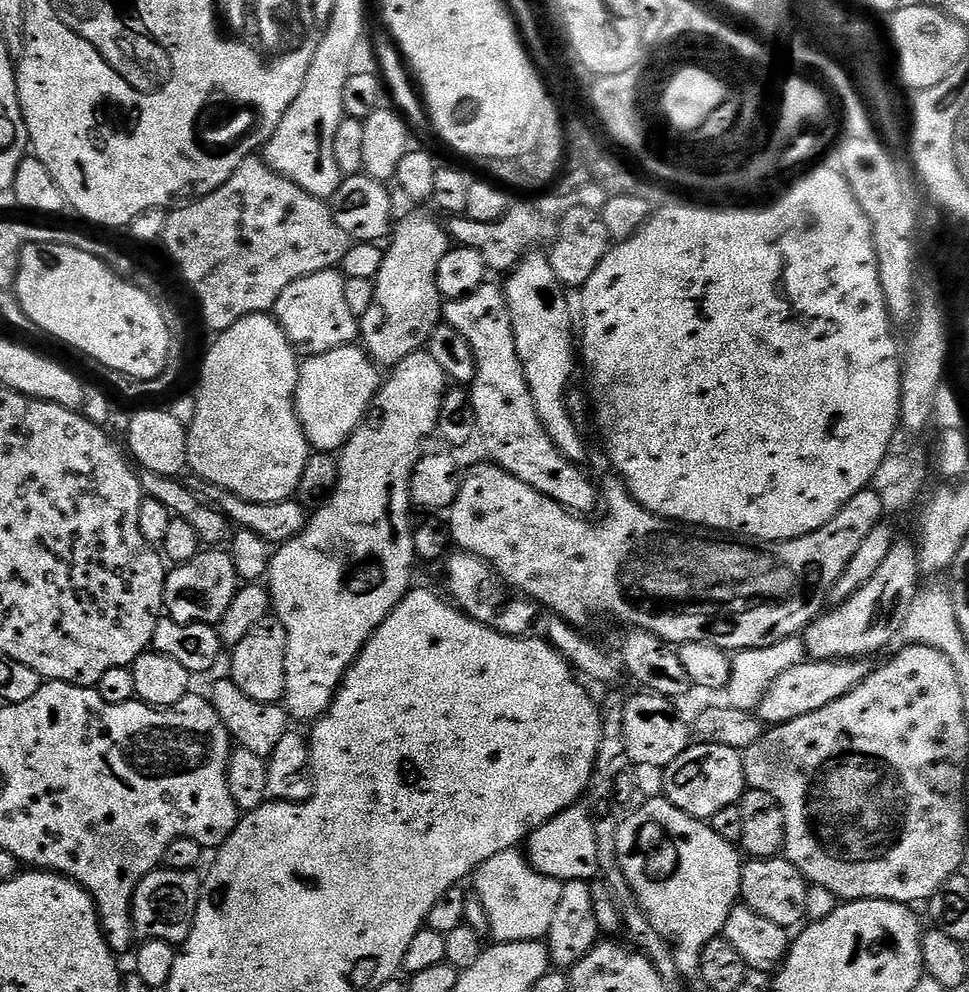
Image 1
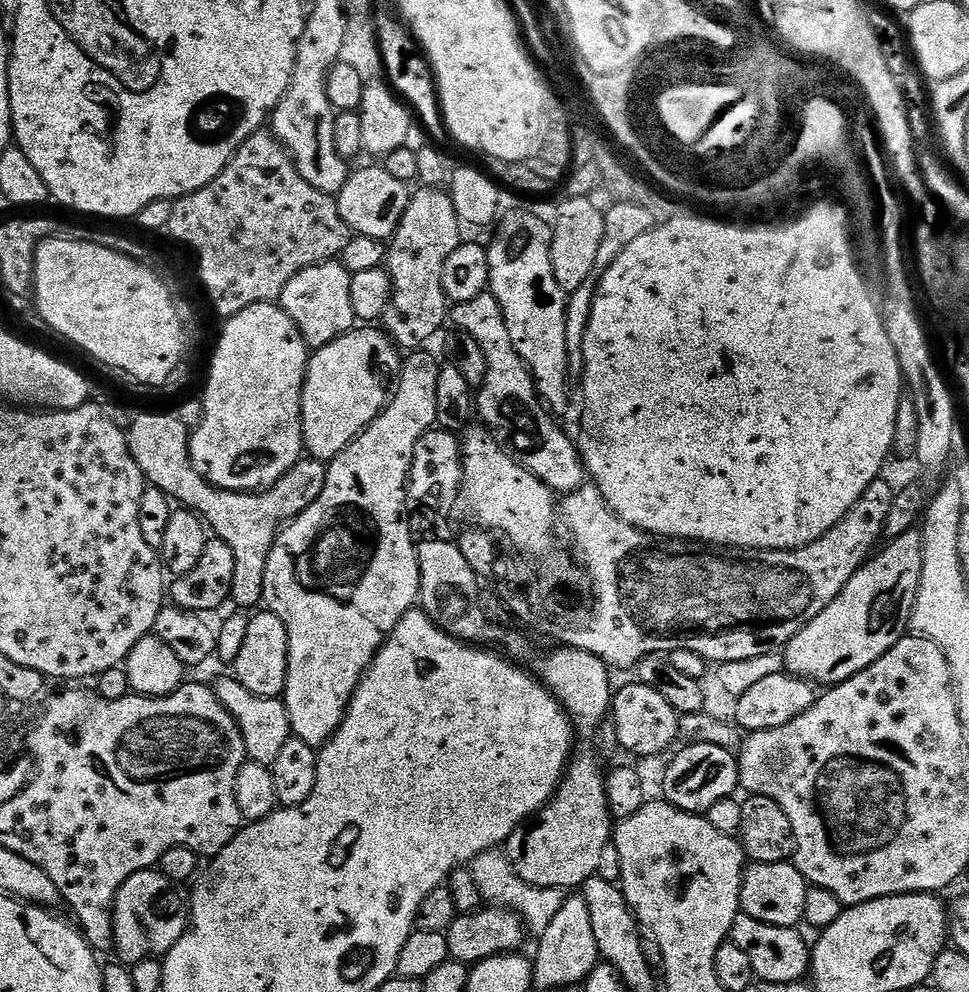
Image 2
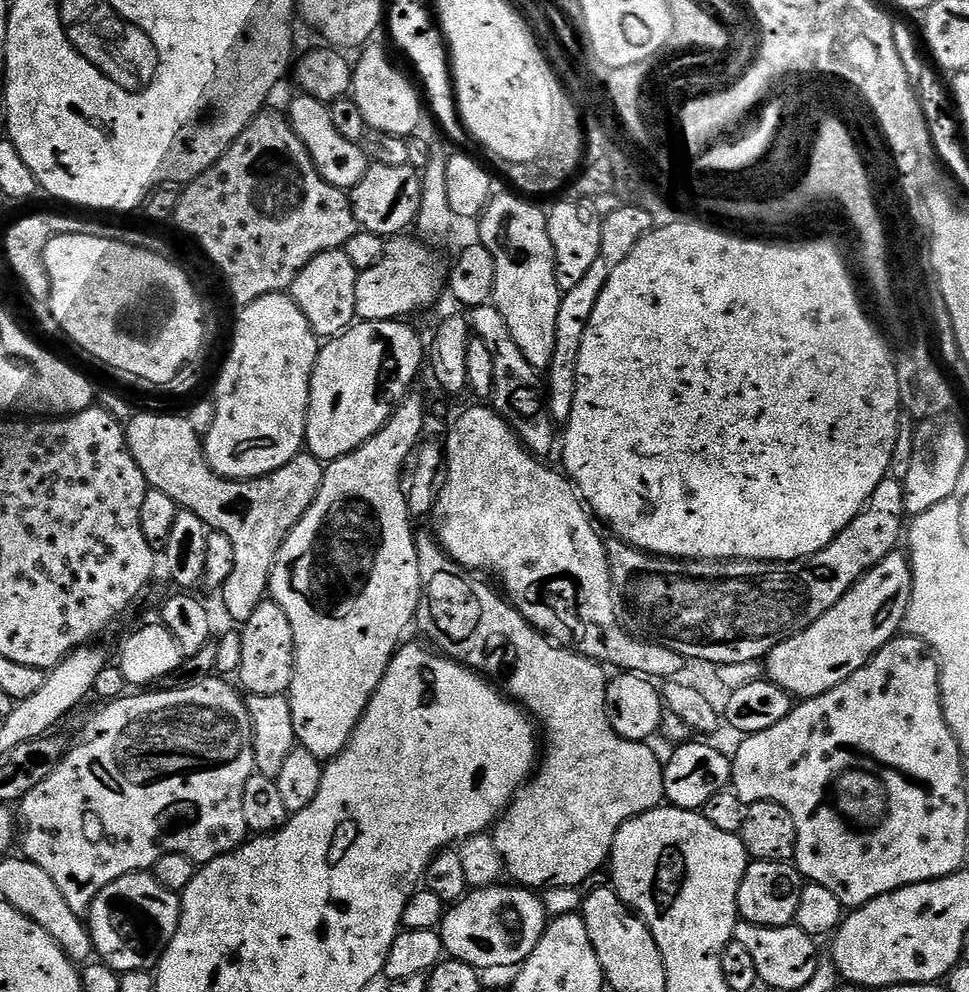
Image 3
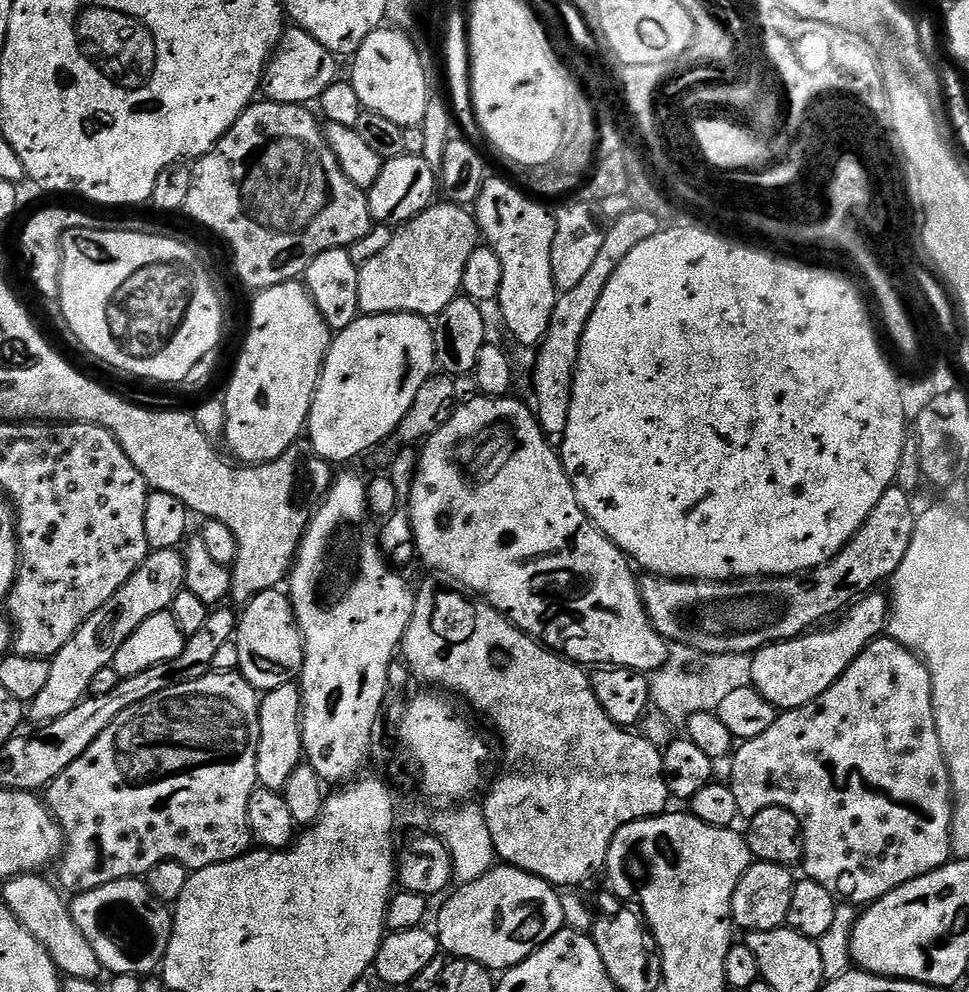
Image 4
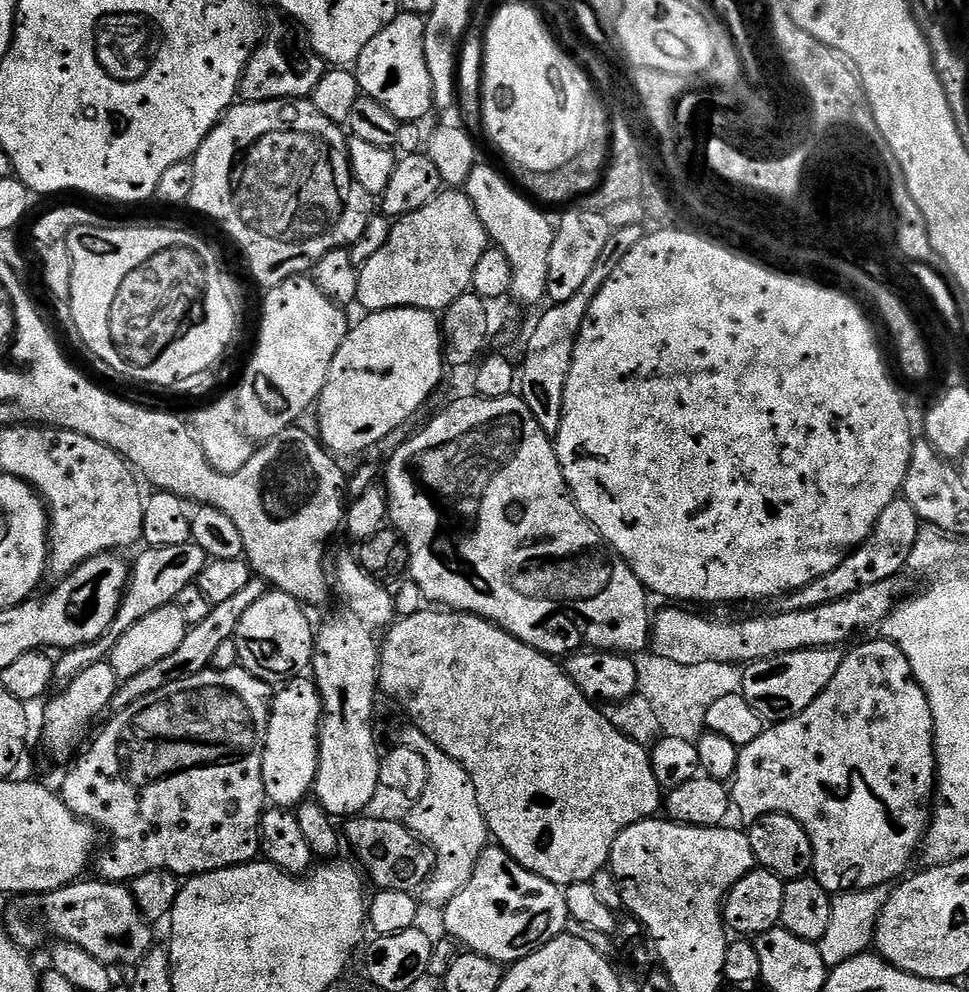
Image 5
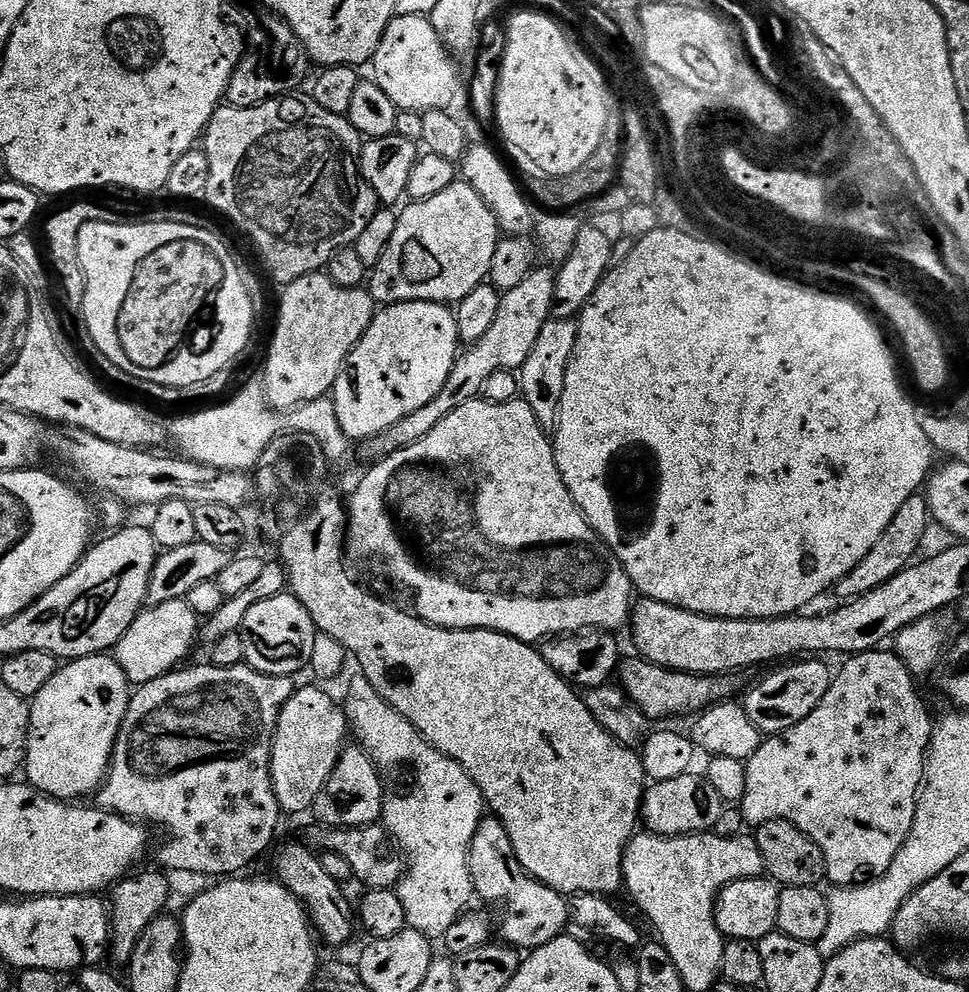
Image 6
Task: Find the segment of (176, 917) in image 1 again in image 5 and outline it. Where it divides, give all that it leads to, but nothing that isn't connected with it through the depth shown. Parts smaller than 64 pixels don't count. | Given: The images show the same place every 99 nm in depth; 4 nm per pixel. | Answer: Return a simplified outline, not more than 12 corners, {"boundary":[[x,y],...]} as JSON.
{"boundary":[[81,878],[9,899],[33,950],[49,928],[109,966],[141,964],[153,925],[131,887]]}

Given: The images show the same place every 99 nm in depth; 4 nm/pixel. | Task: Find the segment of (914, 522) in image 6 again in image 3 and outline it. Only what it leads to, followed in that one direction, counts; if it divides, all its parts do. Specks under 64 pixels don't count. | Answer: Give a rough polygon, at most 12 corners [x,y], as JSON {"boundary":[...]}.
{"boundary":[[886,478],[818,554],[675,560],[609,539],[643,639],[722,665],[818,622],[905,532]]}

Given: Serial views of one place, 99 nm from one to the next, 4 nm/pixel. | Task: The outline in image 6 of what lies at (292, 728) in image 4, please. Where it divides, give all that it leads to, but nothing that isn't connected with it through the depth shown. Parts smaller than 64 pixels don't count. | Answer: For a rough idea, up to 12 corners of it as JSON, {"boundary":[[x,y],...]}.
{"boundary":[[297,687],[272,736],[281,813],[305,812],[350,736],[343,707]]}

